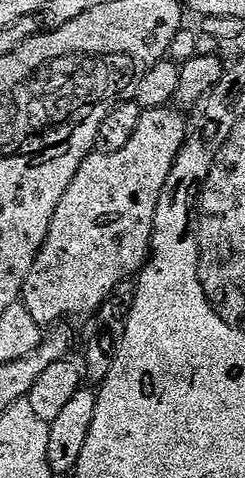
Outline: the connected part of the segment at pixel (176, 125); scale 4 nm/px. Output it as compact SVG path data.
M172 106L142 111L135 134L126 147L110 155L91 153L79 165L71 185L67 185L67 193L63 193L63 201L59 201L59 209L55 209L55 217L51 217L51 229L21 290L20 302L43 329L76 315L92 316L120 283L132 280L145 266L151 254L159 197L187 138L185 119L180 114L184 115Z

